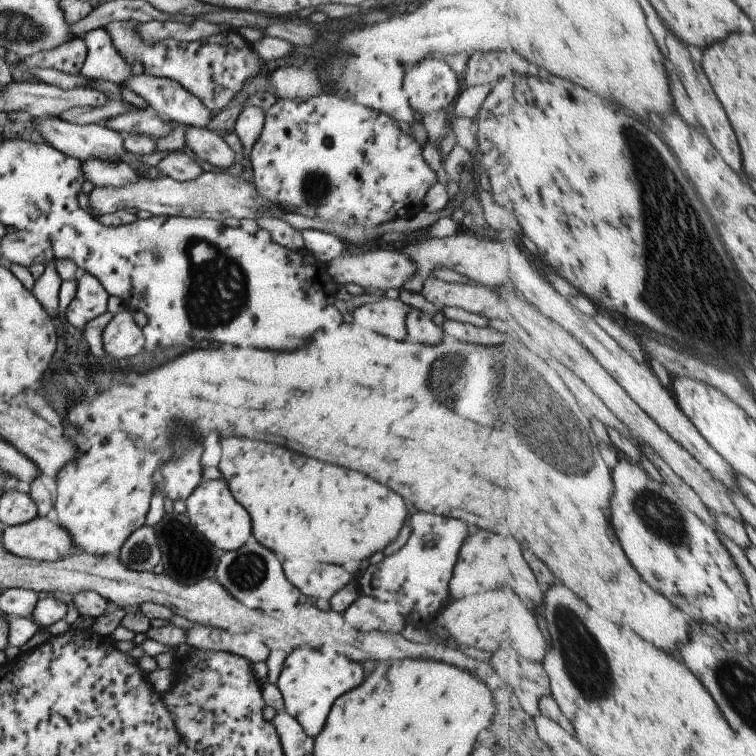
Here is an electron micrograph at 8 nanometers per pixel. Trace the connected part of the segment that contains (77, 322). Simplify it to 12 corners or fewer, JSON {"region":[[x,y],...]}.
{"region":[[84,272],[66,308],[67,323],[84,330],[106,313],[100,281]]}

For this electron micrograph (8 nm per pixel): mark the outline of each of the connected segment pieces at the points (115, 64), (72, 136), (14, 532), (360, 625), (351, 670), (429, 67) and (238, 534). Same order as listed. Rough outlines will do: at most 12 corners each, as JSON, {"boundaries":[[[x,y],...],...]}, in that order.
{"boundaries":[[[108,32],[84,34],[82,69],[91,79],[142,74],[129,65]],[[54,114],[32,116],[49,146],[83,161],[136,164],[156,180],[156,165],[132,158],[121,132],[101,123],[79,125]],[[52,515],[6,527],[8,552],[57,561],[78,552]],[[361,595],[344,612],[354,630],[402,632],[391,603]],[[292,650],[276,682],[316,738],[336,699],[364,682],[334,650]],[[444,60],[408,70],[404,90],[424,116],[452,107],[459,79]],[[224,478],[204,480],[186,516],[222,551],[252,534],[248,511]]]}

